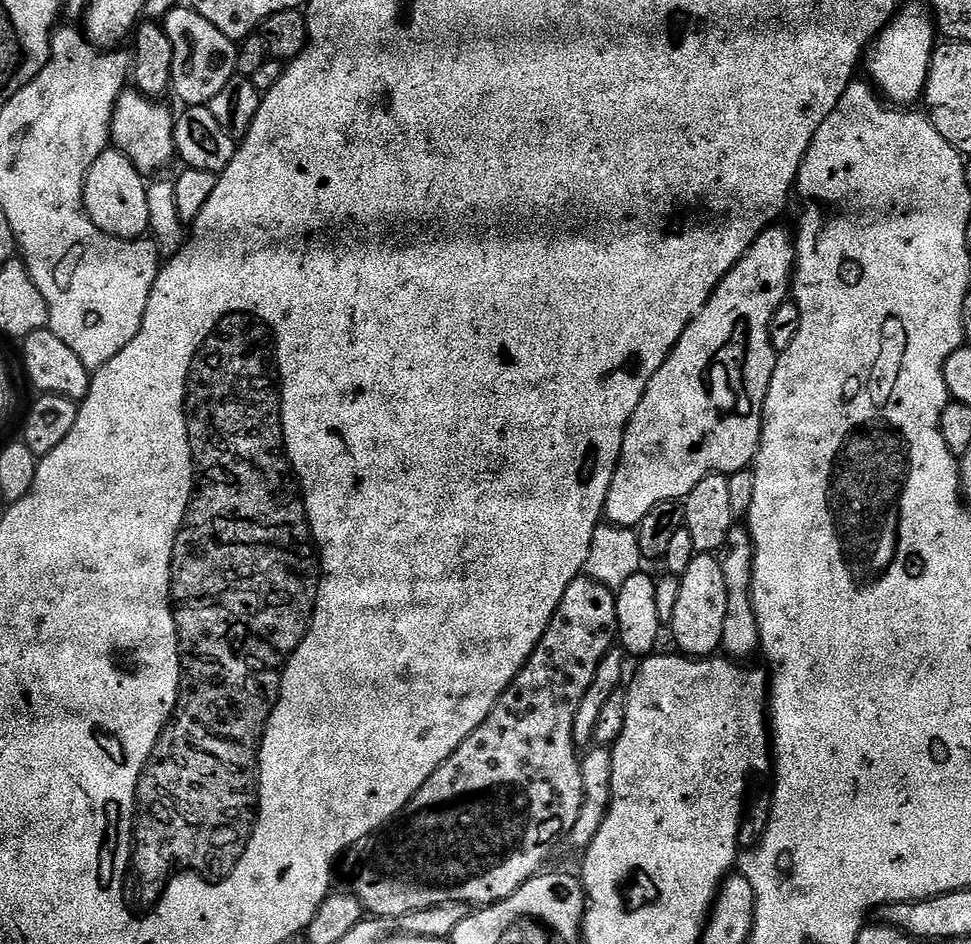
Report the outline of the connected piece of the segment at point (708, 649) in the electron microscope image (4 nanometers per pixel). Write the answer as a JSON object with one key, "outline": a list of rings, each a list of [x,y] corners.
{"outline":[[[697,554],[690,566],[680,576],[678,602],[674,602],[674,614],[670,621],[672,636],[681,653],[693,658],[708,658],[720,648],[722,642],[722,622],[726,622],[726,581],[722,578],[722,566],[712,554]]]}

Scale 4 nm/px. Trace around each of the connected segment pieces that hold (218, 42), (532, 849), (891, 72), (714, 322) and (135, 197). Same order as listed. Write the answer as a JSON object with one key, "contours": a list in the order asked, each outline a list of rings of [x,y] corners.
{"contours":[[[[187,6],[169,8],[165,16],[168,17],[162,20],[162,27],[172,47],[173,72],[171,91],[173,93],[176,92],[177,98],[182,102],[181,105],[207,106],[214,98],[214,94],[221,92],[222,86],[226,86],[226,82],[230,82],[230,78],[237,75],[237,45],[230,38],[226,38],[226,34],[222,34],[222,30],[218,30],[210,22],[206,22],[206,18],[202,18],[202,14],[198,14],[192,8]]],[[[586,574],[577,576],[574,582],[570,582],[570,586],[566,586],[566,594],[562,594],[562,602],[558,602],[558,610],[550,618],[550,626],[546,626],[546,634],[542,634],[538,646],[530,654],[522,670],[500,695],[494,710],[490,710],[486,722],[482,722],[482,726],[478,726],[478,730],[474,730],[474,734],[470,734],[470,738],[466,738],[462,746],[458,746],[458,750],[454,750],[454,754],[450,754],[450,758],[446,758],[446,762],[442,762],[442,766],[434,770],[434,774],[430,774],[430,778],[420,787],[418,794],[410,798],[410,802],[397,814],[396,819],[389,820],[380,829],[375,839],[367,845],[369,846],[368,857],[365,858],[364,865],[357,870],[356,881],[352,884],[353,889],[351,888],[365,913],[376,918],[395,918],[410,914],[414,910],[426,910],[430,906],[443,904],[469,906],[496,904],[499,900],[510,898],[514,890],[521,888],[531,876],[537,875],[545,867],[543,864],[556,848],[555,840],[563,841],[574,830],[574,824],[582,809],[581,757],[578,754],[576,756],[578,745],[574,742],[574,714],[578,714],[578,706],[582,706],[582,698],[586,698],[586,690],[590,690],[590,682],[594,682],[594,670],[598,670],[598,662],[602,662],[606,653],[613,651],[616,639],[615,591],[607,588],[605,584],[592,580]]],[[[901,7],[881,28],[880,35],[866,52],[866,68],[868,64],[871,83],[896,106],[912,106],[915,100],[917,103],[923,97],[932,53],[938,47],[938,29],[931,15],[921,8]]],[[[776,227],[765,228],[744,257],[722,277],[712,297],[686,326],[664,365],[650,378],[642,402],[638,402],[638,410],[634,410],[626,426],[620,461],[616,463],[604,507],[607,523],[635,529],[658,502],[683,501],[702,478],[743,472],[755,461],[760,451],[764,403],[778,355],[770,342],[770,318],[789,299],[796,267],[793,233]]],[[[105,150],[90,166],[84,179],[84,211],[106,234],[123,240],[134,240],[148,232],[150,206],[146,206],[148,184],[145,177],[126,158],[126,154]]]]}

